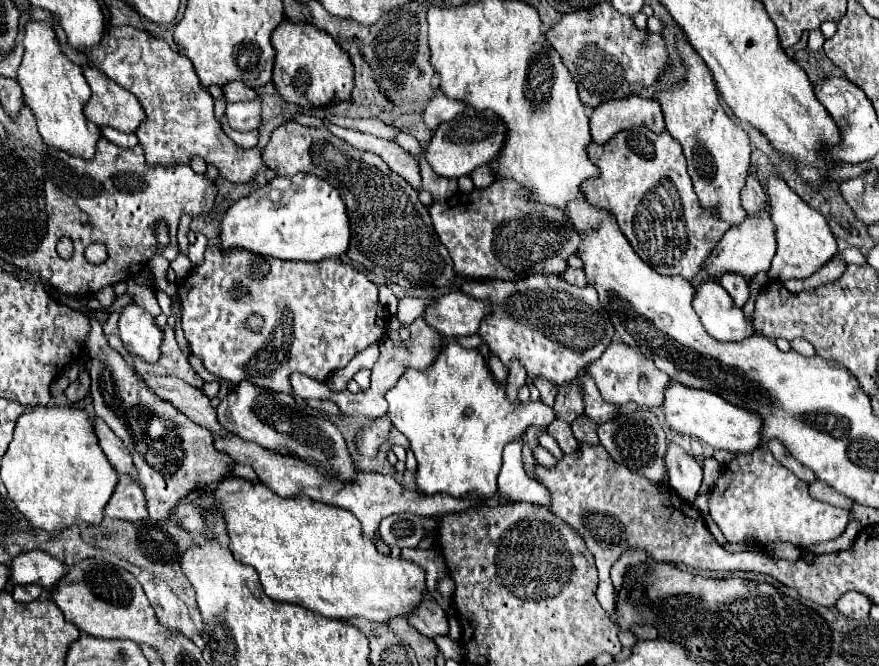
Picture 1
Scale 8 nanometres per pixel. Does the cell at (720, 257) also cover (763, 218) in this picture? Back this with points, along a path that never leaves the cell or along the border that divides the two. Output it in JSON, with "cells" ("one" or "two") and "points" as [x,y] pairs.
{"cells":"one","points":[[750,247]]}

